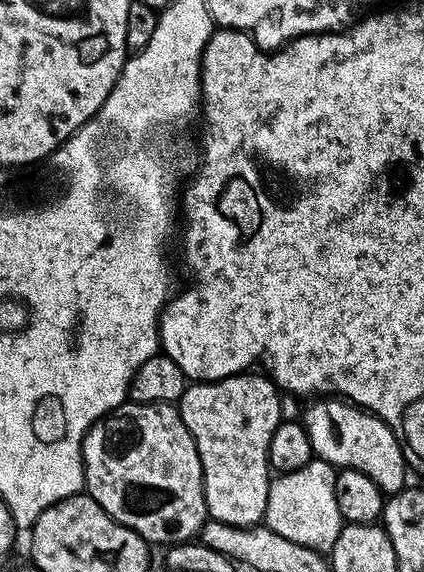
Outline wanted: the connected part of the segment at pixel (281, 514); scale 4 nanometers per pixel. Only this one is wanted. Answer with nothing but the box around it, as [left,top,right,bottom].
[264,457,345,553]

